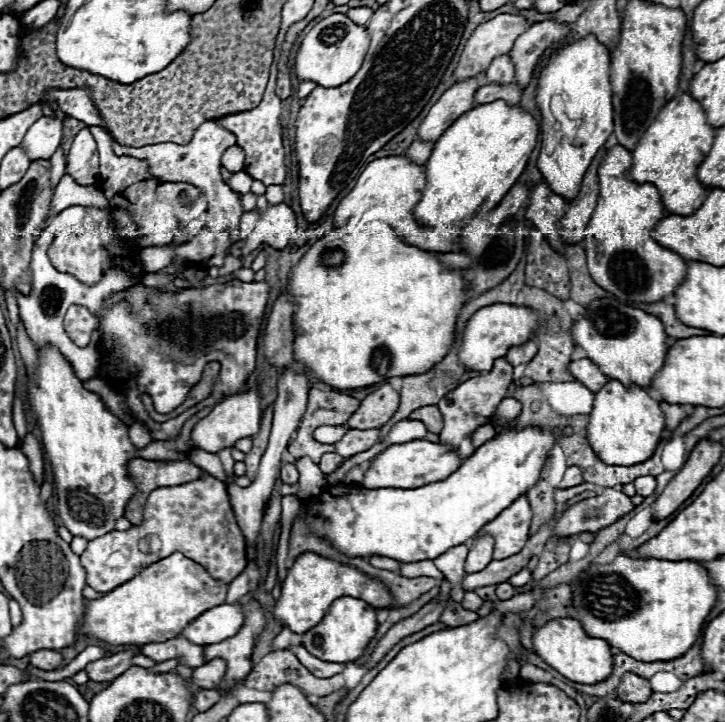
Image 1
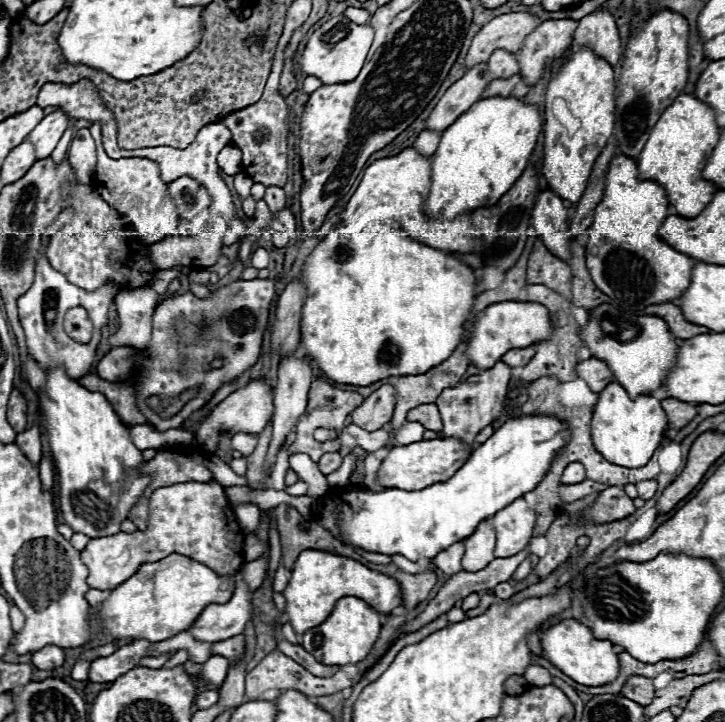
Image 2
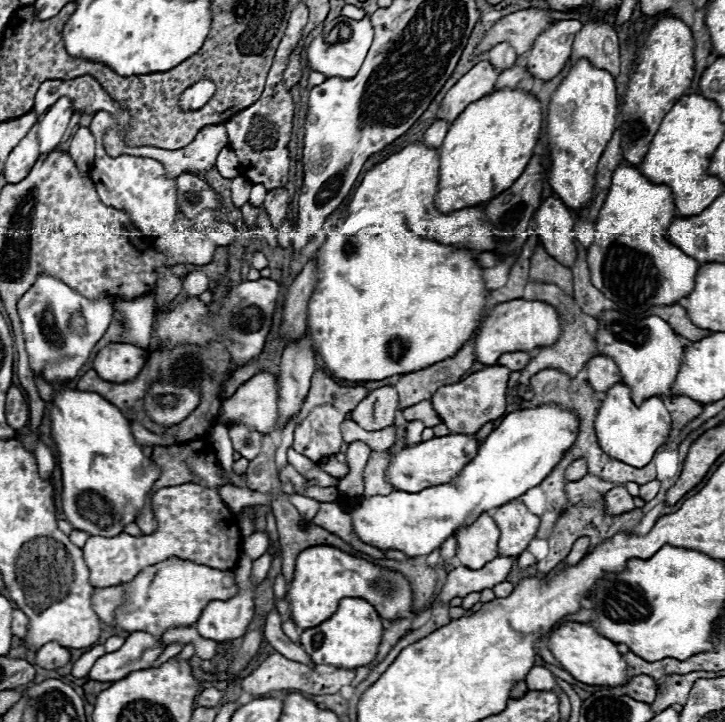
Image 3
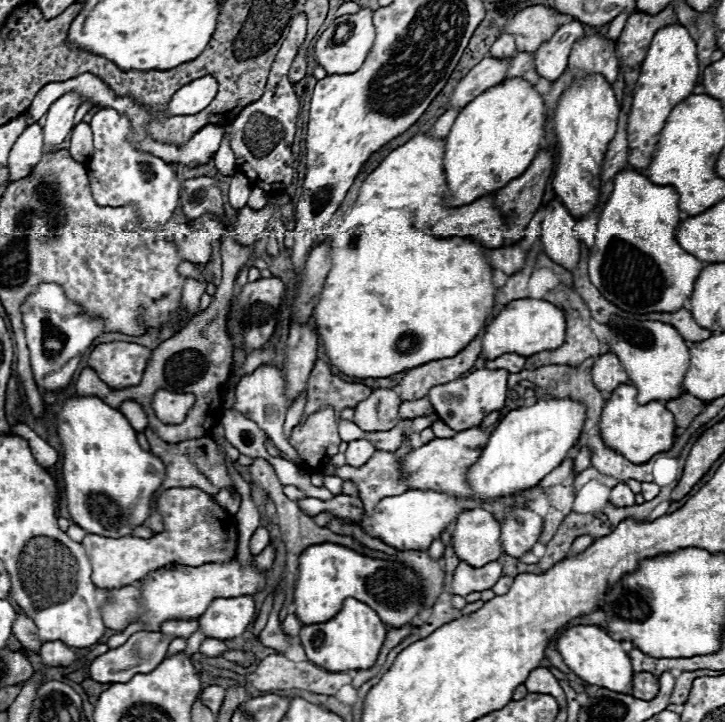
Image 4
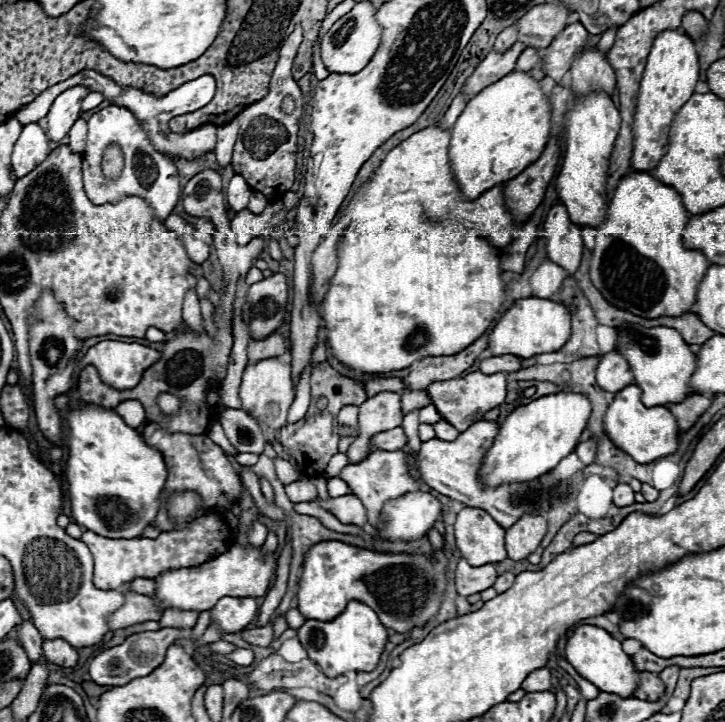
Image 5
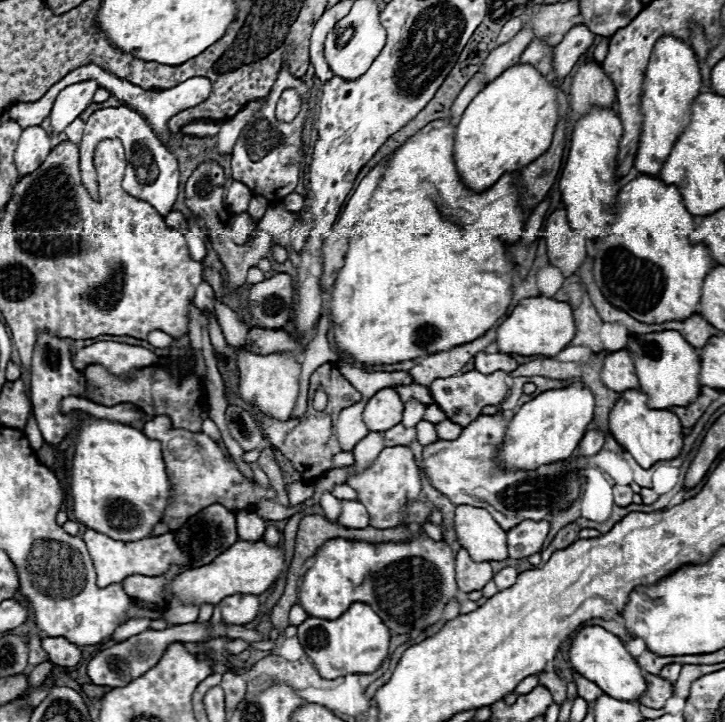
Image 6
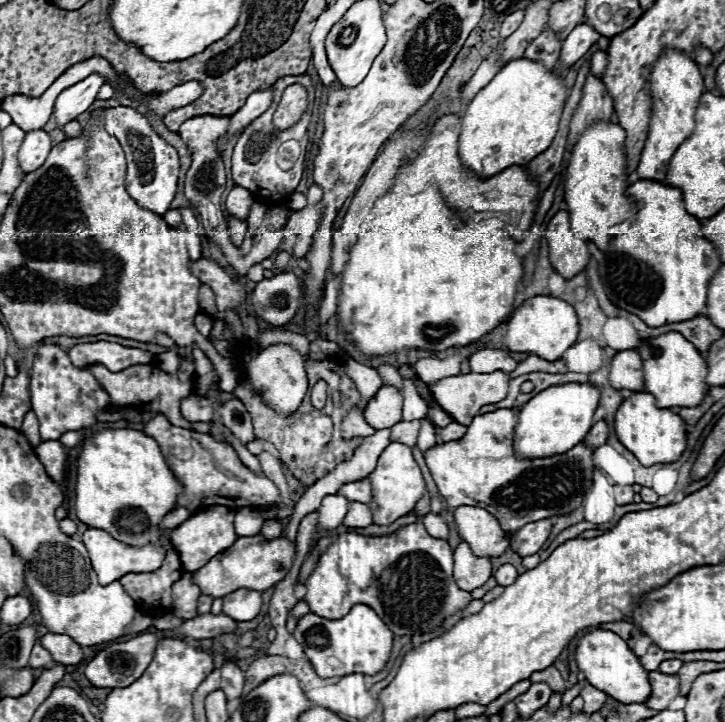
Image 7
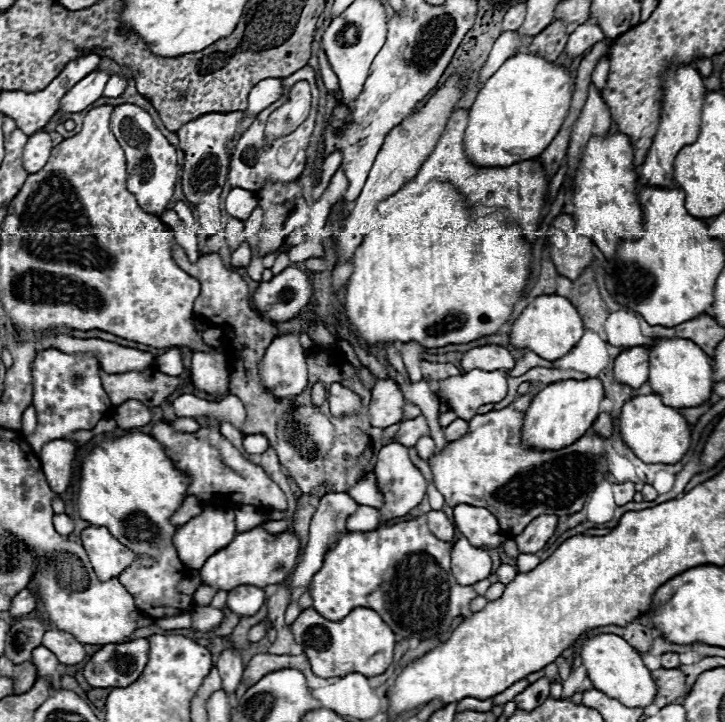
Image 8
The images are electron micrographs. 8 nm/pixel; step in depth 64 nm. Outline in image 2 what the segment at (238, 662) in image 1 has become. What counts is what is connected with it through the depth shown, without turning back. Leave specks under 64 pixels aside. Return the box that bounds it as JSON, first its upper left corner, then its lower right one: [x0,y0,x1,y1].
[212,634,246,664]

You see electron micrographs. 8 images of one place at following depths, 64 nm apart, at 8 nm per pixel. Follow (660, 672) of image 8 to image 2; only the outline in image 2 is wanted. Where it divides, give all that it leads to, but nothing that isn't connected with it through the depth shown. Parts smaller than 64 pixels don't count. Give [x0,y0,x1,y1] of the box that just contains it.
[622,676,654,706]

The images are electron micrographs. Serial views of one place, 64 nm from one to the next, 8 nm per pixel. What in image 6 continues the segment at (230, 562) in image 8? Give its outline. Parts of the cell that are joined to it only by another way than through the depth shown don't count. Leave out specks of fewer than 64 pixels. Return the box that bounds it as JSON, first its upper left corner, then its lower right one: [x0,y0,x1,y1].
[172,540,284,604]

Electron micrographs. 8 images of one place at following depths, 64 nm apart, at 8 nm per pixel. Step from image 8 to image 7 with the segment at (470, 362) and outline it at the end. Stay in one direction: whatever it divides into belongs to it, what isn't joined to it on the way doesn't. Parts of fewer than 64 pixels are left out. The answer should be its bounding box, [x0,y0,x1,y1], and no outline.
[468,348,516,374]

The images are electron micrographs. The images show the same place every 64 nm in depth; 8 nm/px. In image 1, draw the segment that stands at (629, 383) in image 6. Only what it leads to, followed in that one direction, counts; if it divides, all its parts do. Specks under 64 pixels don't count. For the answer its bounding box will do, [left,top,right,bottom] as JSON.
[570,358,610,392]

